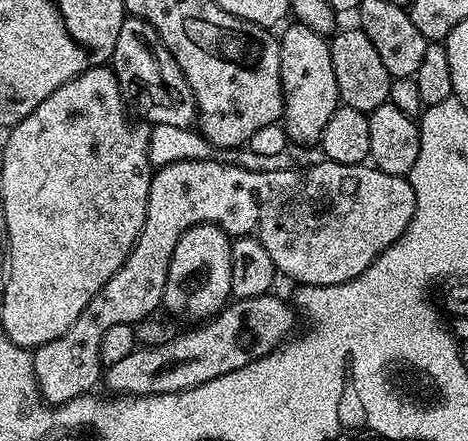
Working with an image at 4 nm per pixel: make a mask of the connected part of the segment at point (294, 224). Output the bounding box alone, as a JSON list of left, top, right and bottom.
[33,157,416,405]

